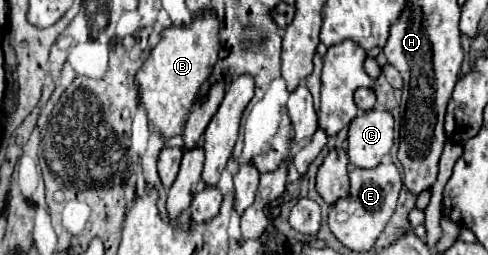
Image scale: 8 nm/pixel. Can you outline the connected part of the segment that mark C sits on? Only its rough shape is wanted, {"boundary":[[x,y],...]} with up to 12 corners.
{"boundary":[[388,111],[350,123],[348,159],[376,167],[394,143]]}

